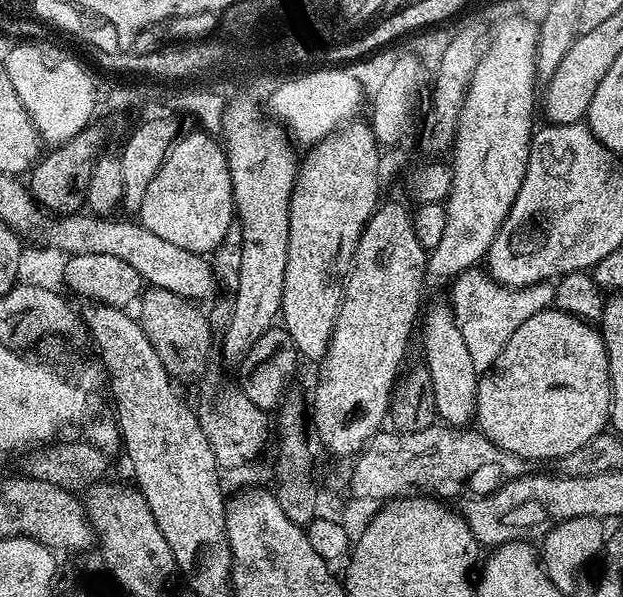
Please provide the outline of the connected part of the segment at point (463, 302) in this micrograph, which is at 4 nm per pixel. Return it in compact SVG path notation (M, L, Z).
M479 267L467 269L459 274L449 291L451 291L449 304L455 311L457 327L461 327L461 335L465 335L465 347L469 347L473 367L480 375L486 373L494 365L505 343L513 339L513 331L517 331L517 327L525 323L525 319L548 308L555 299L555 287L551 281L512 287L495 281L490 272Z

